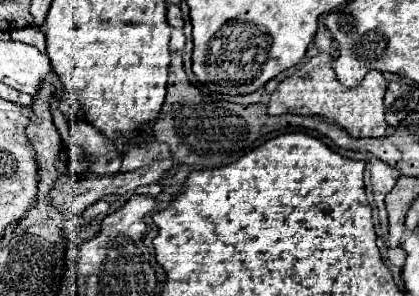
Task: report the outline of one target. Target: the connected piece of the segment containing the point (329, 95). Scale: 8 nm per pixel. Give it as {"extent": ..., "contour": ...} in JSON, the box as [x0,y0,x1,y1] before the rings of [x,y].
{"extent":[267,54,391,138],"contour":[[[317,54],[303,68],[299,68],[297,76],[287,78],[277,86],[271,94],[271,102],[267,106],[267,114],[299,114],[299,116],[325,116],[329,122],[341,126],[353,138],[381,138],[389,136],[391,128],[385,122],[385,106],[383,96],[387,90],[387,82],[381,72],[369,72],[365,80],[355,88],[345,88],[333,72],[333,56]]]}

